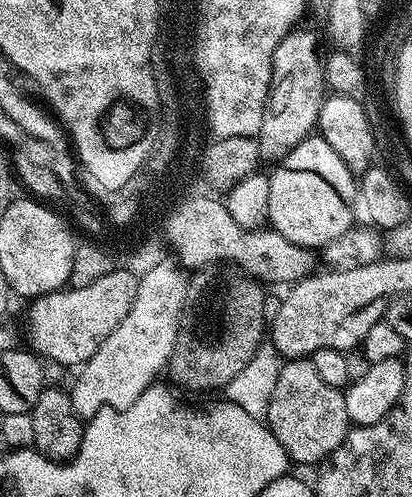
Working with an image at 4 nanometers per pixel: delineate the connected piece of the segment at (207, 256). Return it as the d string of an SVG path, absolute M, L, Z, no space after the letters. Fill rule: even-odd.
M196 199L196 202L187 203L172 216L170 234L172 243L177 246L173 252L175 262L184 269L190 265L237 263L264 278L285 279L289 285L308 278L314 271L313 248L294 245L294 241L286 241L286 237L271 229L242 229L234 217L230 217L227 202L218 204L214 200Z

